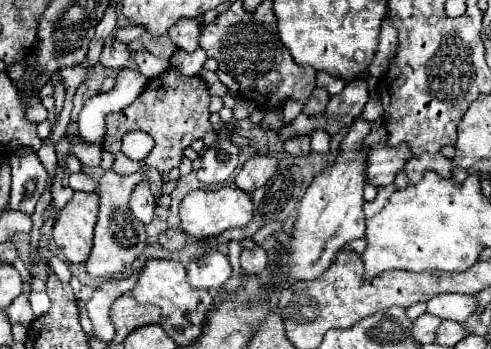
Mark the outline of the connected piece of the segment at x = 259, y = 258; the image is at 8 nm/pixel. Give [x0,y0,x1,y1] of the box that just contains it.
[241,246,267,272]

